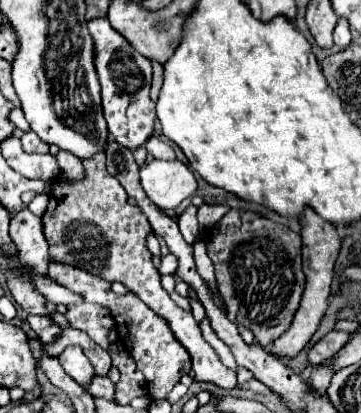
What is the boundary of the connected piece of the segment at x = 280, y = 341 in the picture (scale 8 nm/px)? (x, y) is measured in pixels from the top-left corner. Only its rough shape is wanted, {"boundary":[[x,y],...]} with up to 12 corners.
{"boundary":[[313,210],[301,216],[301,306],[269,348],[295,358],[327,312],[341,240]]}

